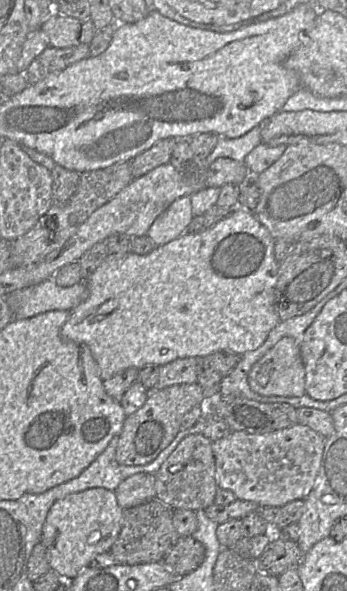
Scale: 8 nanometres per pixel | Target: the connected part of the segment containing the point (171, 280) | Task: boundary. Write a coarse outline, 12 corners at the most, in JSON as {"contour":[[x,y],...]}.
{"contour":[[252,211],[107,255],[63,339],[103,381],[280,322]]}

